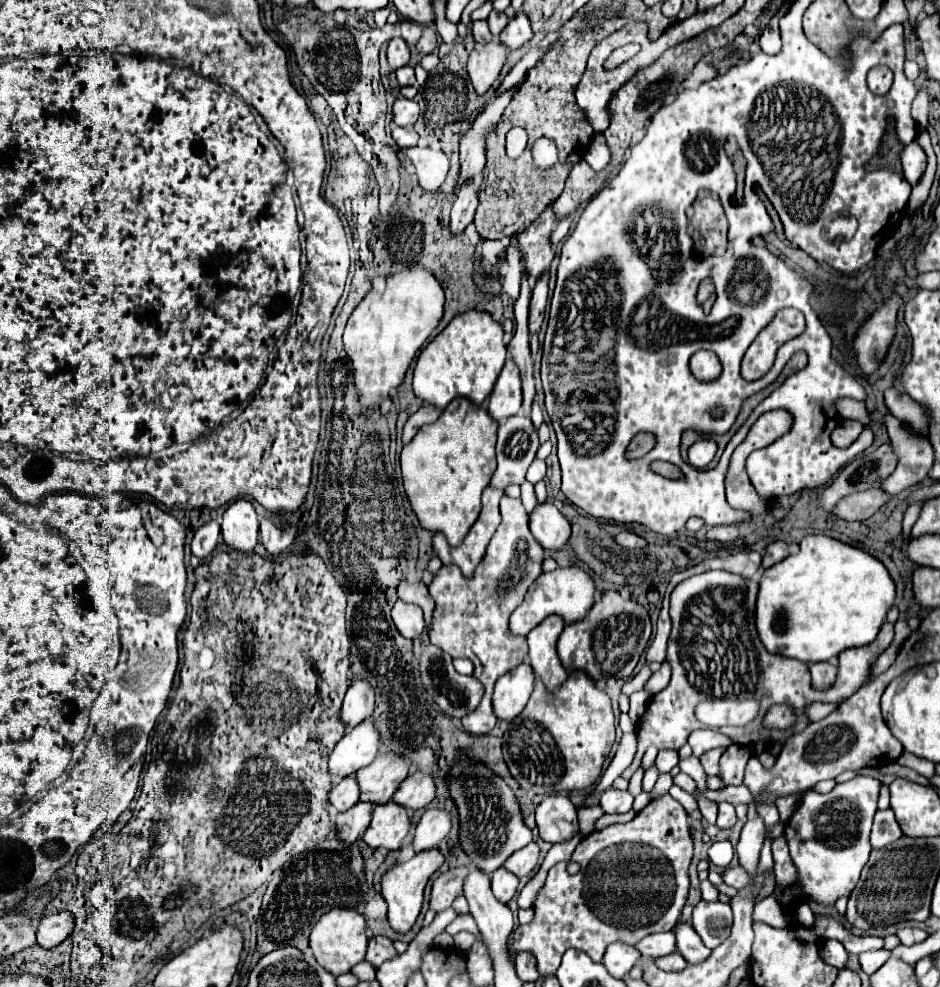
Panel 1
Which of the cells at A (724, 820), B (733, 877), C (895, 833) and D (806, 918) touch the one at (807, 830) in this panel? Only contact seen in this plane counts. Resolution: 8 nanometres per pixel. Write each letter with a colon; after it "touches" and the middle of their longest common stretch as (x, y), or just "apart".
A: apart
B: apart
C: touches (871, 829)
D: touches (797, 904)

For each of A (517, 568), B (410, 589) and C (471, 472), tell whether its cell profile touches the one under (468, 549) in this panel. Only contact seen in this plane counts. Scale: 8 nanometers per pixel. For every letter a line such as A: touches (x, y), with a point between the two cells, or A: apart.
A: touches (485, 549)
B: apart
C: touches (469, 529)

